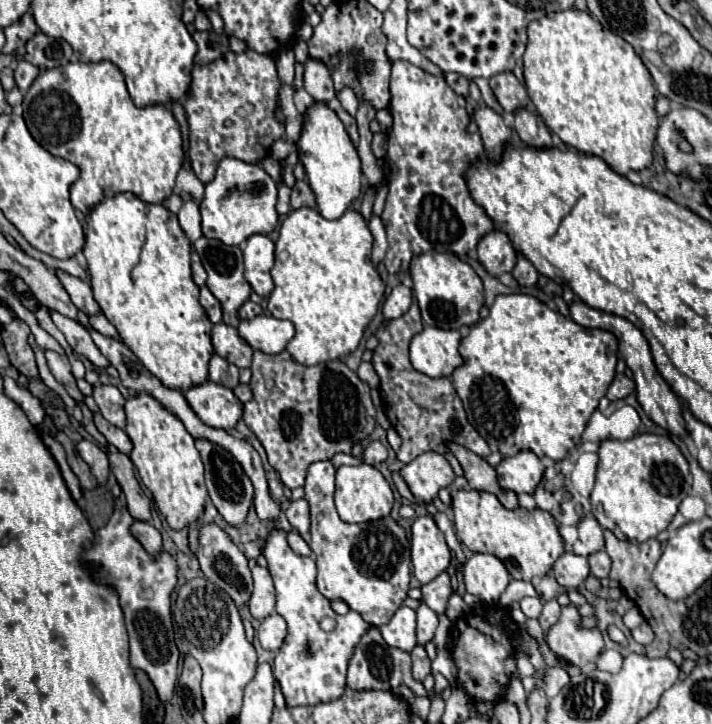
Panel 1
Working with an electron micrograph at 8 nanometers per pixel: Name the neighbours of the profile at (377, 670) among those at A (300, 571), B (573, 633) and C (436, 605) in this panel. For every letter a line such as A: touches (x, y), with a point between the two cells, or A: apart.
A: touches (352, 656)
B: apart
C: apart

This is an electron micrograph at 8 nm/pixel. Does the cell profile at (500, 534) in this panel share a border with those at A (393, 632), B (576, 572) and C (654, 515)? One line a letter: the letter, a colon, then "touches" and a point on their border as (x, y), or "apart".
A: apart
B: touches (556, 560)
C: apart

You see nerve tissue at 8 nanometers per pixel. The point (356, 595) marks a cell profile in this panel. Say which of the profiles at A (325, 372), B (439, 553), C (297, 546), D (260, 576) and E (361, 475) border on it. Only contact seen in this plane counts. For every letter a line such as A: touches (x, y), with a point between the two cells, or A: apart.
A: touches (309, 465)
B: touches (410, 556)
C: touches (309, 547)
D: apart
E: touches (337, 511)

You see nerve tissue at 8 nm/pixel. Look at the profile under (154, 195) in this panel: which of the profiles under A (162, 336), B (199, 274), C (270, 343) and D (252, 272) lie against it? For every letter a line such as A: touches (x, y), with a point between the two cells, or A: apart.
A: touches (124, 192)
B: apart
C: apart
D: apart

